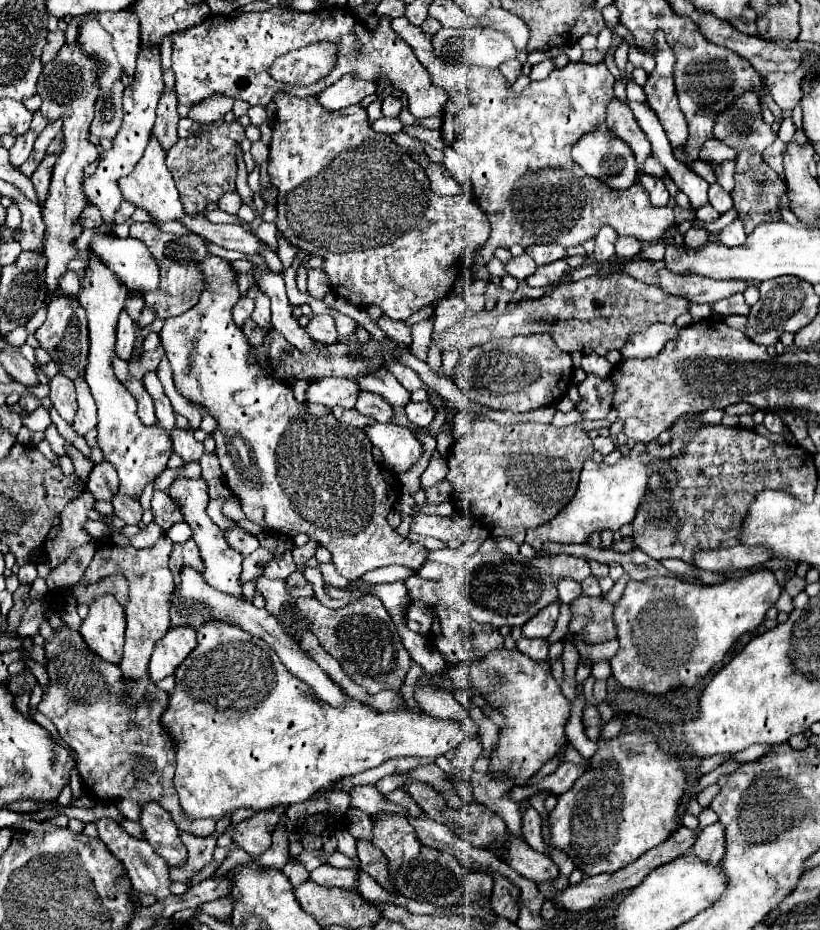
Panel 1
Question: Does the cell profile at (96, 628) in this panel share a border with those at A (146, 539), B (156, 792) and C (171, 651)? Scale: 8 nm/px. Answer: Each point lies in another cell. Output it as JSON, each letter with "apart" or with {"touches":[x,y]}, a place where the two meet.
{"A":"apart","B":{"touches":[92,650]},"C":"apart"}

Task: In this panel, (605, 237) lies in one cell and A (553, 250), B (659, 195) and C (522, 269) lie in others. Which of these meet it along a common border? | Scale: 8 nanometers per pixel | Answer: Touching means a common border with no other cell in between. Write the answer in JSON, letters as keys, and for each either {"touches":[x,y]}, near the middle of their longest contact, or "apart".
{"A":"apart","B":"apart","C":"apart"}

